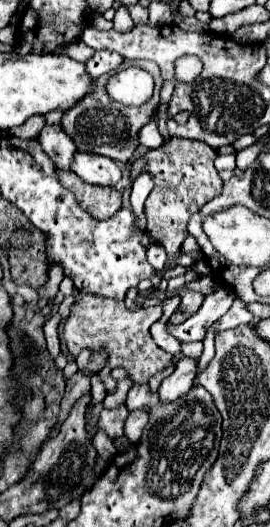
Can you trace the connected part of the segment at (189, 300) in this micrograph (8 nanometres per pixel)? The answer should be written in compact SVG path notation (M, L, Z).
M179 294L181 295L181 303L177 311L171 315L171 323L181 323L185 321L189 315L193 315L202 305L204 296L201 294Z

